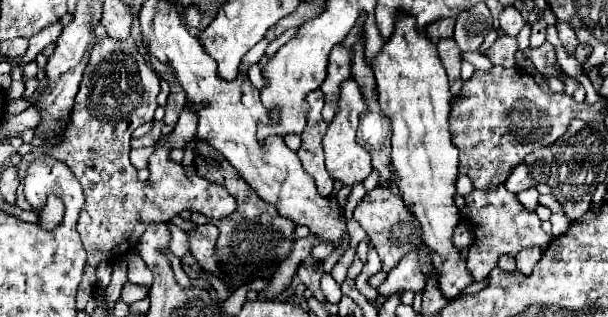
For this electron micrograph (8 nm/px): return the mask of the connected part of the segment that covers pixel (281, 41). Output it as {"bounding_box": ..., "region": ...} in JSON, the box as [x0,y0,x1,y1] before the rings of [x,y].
{"bounding_box":[266,28,296,58],"region":[[[290,28],[290,30],[282,32],[276,40],[272,40],[272,42],[270,42],[270,46],[266,48],[266,56],[268,56],[268,58],[270,58],[270,56],[274,56],[274,52],[278,52],[278,48],[282,48],[288,40],[292,40],[292,36],[296,36],[296,28],[294,28],[294,30]]]}

